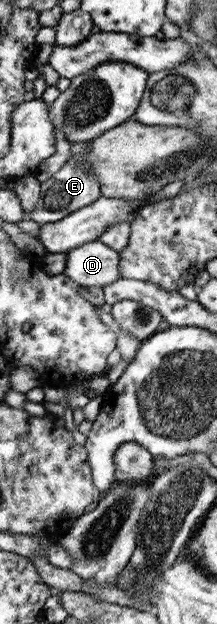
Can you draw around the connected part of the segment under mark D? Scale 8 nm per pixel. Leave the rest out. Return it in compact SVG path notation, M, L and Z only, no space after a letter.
M101 240L84 243L66 251L64 276L76 280L80 286L111 285L121 278L121 254Z

